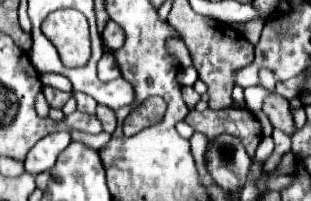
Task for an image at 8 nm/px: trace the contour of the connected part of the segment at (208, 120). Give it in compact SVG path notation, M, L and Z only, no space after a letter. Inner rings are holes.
M229 107L219 111L205 109L201 113L191 109L185 121L193 127L193 131L199 131L209 139L207 147L211 145L211 141L215 141L215 137L223 133L231 133L235 137L241 137L248 155L252 158L261 141L261 123L249 109L237 111L235 107Z

